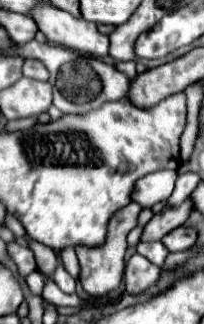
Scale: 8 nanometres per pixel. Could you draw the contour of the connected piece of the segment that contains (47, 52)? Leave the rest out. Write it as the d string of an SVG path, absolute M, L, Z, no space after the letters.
M30 41L26 45L18 45L16 51L18 55L26 57L26 59L40 59L48 71L50 71L50 81L54 83L56 81L56 75L58 75L58 69L64 65L64 63L74 63L76 59L80 59L78 53L70 51L70 49L62 49L62 47L54 47L54 45L48 45L48 43L38 43L38 41Z

